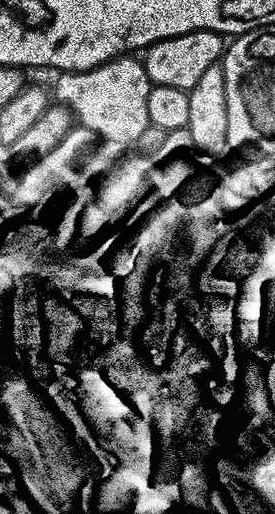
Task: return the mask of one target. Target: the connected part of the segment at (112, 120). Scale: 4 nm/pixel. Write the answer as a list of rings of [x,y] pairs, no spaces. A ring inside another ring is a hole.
[[[136,56],[112,58],[106,64],[89,70],[69,70],[61,73],[54,86],[57,103],[69,106],[72,117],[79,125],[90,128],[109,147],[132,146],[139,143],[148,126],[146,100],[153,85],[143,61]]]

